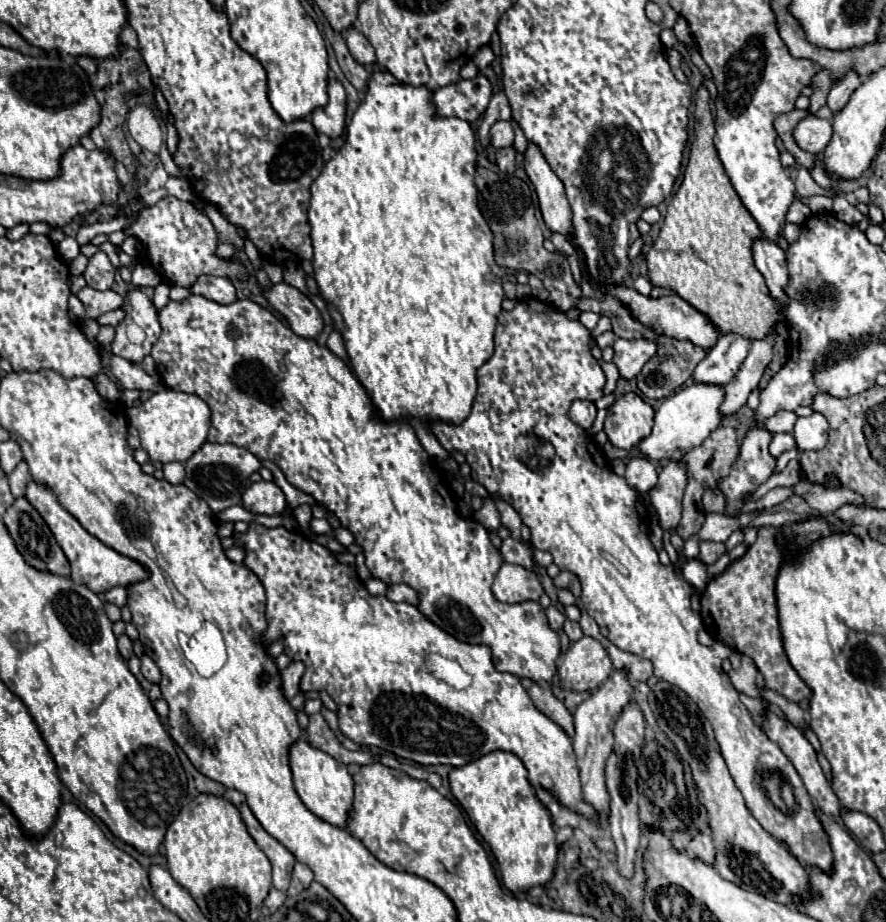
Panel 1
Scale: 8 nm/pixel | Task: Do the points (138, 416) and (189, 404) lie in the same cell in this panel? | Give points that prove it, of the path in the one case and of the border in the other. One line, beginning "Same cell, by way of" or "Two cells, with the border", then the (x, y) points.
Same cell, by way of (176, 408)

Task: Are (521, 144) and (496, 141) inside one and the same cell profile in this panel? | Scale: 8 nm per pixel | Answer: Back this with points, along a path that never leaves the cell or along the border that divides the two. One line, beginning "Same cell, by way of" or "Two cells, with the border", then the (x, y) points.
Two cells, with the border (511, 120), (511, 123), (513, 124), (513, 129), (515, 130), (513, 147)

